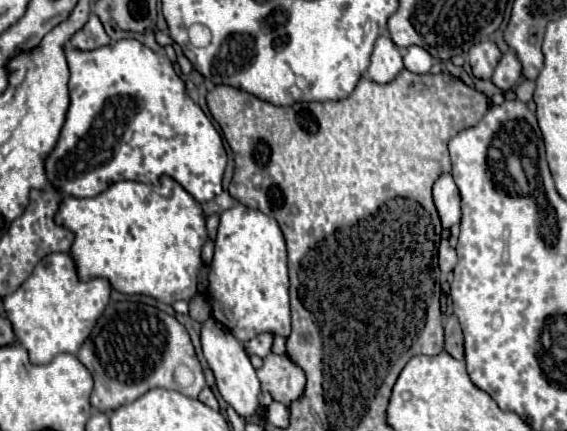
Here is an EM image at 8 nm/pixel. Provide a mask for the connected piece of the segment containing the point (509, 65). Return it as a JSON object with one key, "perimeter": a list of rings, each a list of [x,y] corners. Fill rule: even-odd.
{"perimeter":[[[507,50],[501,56],[501,60],[497,64],[497,70],[495,70],[495,74],[493,74],[491,80],[495,82],[497,88],[511,90],[517,84],[519,78],[521,78],[521,62],[519,62],[519,58],[515,56],[513,50]]]}

